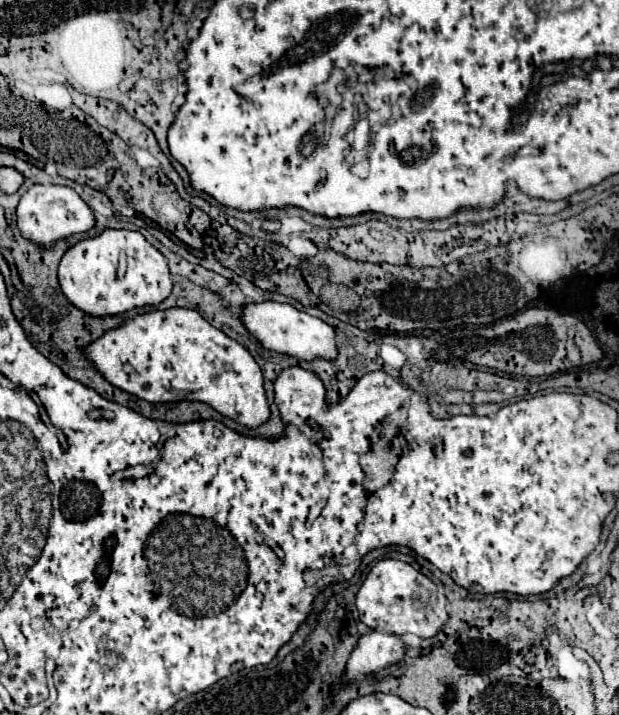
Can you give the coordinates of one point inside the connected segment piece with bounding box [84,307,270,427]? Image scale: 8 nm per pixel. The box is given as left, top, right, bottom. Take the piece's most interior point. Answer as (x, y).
(175, 355)

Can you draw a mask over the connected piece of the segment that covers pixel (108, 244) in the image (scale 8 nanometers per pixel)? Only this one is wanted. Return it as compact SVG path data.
M106 227L98 237L82 239L76 245L68 247L60 261L58 279L62 293L70 303L86 311L88 315L98 317L124 313L144 305L158 305L158 299L142 299L142 295L134 295L130 279L134 279L134 283L142 287L142 293L146 293L146 279L154 283L154 291L166 291L166 287L172 287L172 275L166 257L152 243L148 243L142 233L112 227Z

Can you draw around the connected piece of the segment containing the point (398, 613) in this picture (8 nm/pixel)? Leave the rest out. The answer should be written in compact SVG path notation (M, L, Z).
M382 559L368 573L356 595L356 609L360 613L360 621L372 629L406 635L414 633L420 639L430 639L442 633L450 615L446 611L448 599L432 579L416 571L412 565L398 559Z

